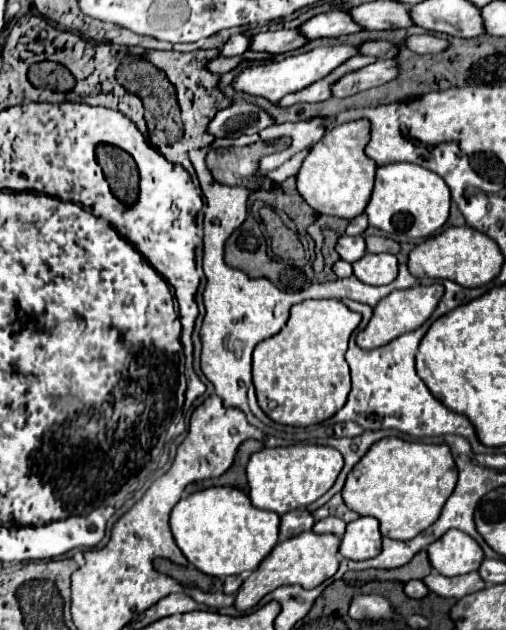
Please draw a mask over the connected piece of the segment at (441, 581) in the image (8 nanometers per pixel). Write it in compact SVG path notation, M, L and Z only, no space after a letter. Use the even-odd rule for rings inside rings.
M431 572L425 578L425 584L429 586L431 592L435 592L437 596L443 596L443 598L463 598L467 594L473 594L473 592L485 588L485 582L481 582L481 576L477 572L471 572L465 576L455 576L455 578L447 578L443 574Z

